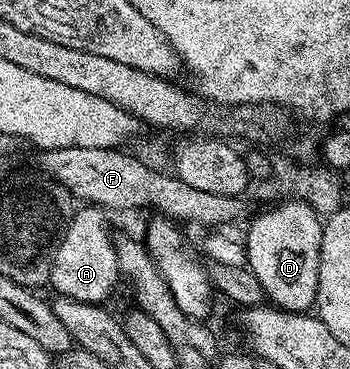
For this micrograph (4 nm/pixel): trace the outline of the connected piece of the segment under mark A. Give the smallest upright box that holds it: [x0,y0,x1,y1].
[50,206,121,305]

